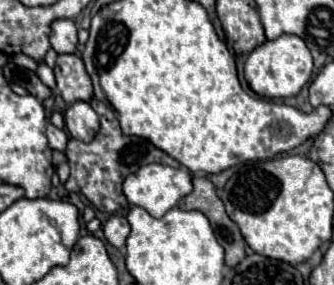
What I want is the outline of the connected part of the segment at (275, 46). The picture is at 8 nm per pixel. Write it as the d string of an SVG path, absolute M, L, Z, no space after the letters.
M283 34L277 40L267 40L265 44L257 46L249 58L245 60L244 76L253 92L263 98L287 98L299 94L299 90L309 82L313 72L311 52L299 36Z

